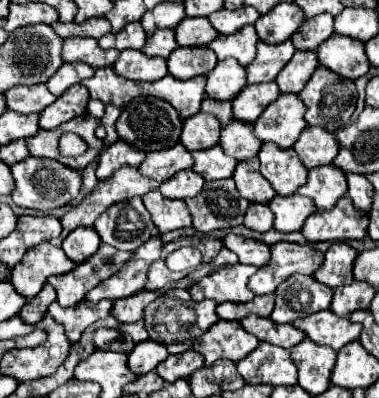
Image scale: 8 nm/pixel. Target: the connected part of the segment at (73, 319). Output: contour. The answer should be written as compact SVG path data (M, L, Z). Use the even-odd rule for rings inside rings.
M84 299L72 307L62 307L58 301L54 301L48 307L48 315L52 315L52 319L56 323L64 325L68 339L72 343L76 343L82 337L86 327L90 327L98 319L104 319L110 313L110 307L112 307L112 301L108 301L108 299L104 299L100 303L88 303Z

